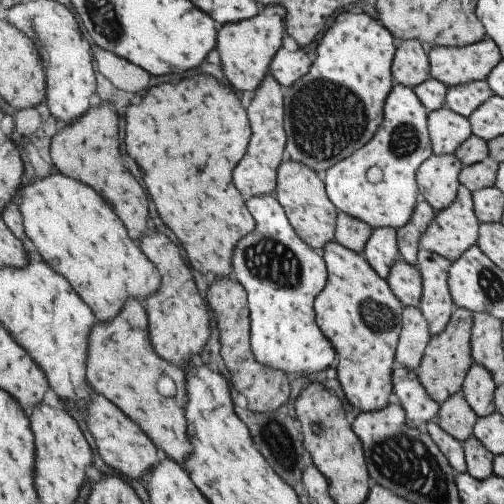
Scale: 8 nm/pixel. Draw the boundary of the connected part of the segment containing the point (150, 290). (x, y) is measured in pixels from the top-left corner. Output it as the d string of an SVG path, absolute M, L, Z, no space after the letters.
M54 170L50 176L42 180L36 178L21 190L23 203L19 210L23 216L26 236L32 240L45 263L66 278L74 292L92 308L96 320L111 321L125 308L127 300L143 301L156 294L161 287L160 271L146 258L139 243L130 238L124 223L102 195L88 185Z

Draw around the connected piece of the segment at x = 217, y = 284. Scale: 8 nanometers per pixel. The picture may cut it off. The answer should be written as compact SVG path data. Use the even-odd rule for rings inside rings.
M217 277L208 287L208 306L214 312L220 331L221 356L231 374L234 388L246 397L248 409L267 413L280 409L290 396L288 374L283 370L259 363L250 344L251 322L246 289L240 282L226 277Z

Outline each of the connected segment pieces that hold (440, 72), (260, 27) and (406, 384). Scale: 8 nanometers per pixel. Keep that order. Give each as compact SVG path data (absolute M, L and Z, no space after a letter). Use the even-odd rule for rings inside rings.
M488 36L463 47L434 46L428 53L430 76L453 87L481 81L503 60L498 45Z
M280 4L266 6L260 14L252 18L223 24L217 32L217 48L220 53L222 70L230 84L244 92L244 90L256 90L269 70L274 55L283 46L284 16L286 10Z
M396 366L391 381L393 392L400 399L405 412L406 424L410 428L421 430L428 421L436 418L439 404L430 398L414 370Z

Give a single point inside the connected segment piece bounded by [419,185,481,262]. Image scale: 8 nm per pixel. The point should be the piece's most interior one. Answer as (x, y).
(453, 230)

